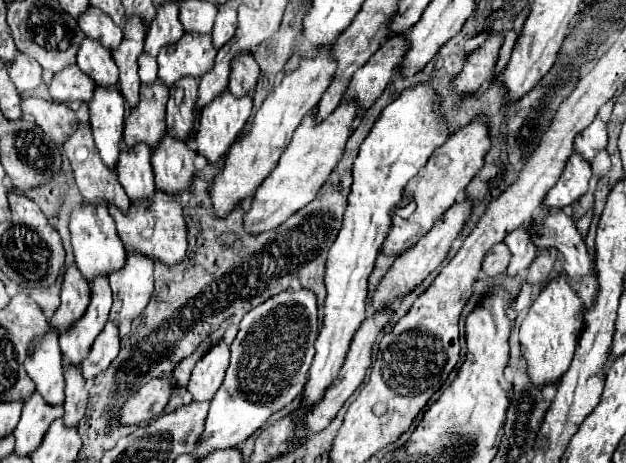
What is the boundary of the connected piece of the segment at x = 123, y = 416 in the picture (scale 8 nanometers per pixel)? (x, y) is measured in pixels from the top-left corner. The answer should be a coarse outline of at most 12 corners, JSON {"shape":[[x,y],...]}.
{"shape":[[152,379],[122,407],[120,423],[158,417],[180,387]]}

